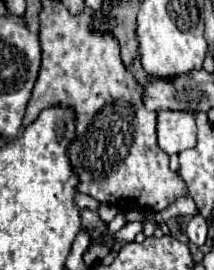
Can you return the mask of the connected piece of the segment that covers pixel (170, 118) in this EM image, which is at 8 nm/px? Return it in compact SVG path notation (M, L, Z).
M160 111L156 131L158 143L178 143L178 153L196 143L196 121L192 113Z

